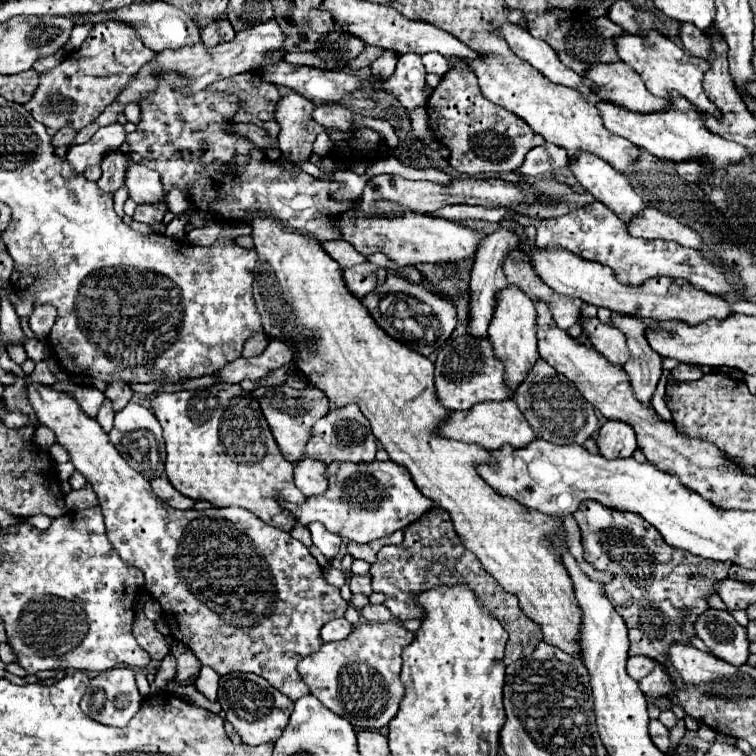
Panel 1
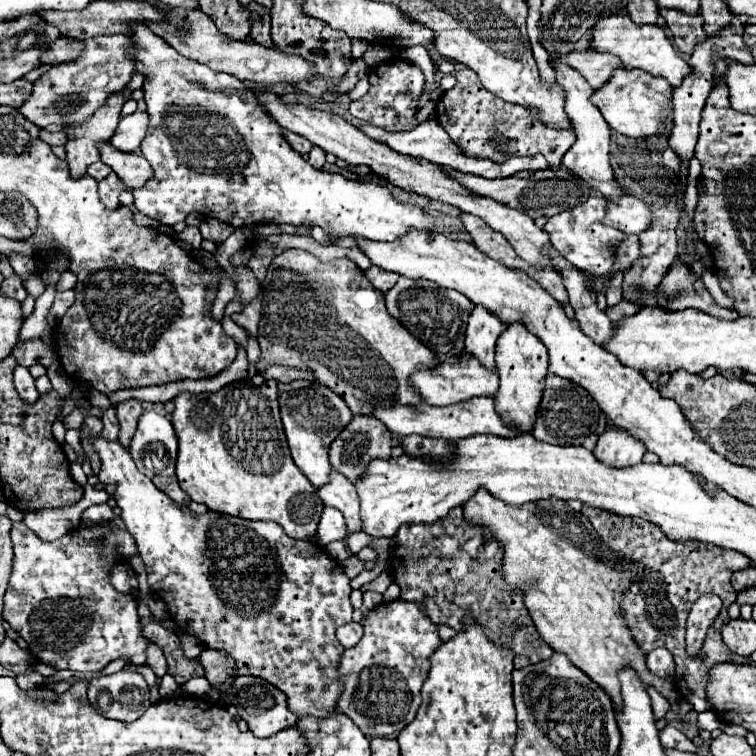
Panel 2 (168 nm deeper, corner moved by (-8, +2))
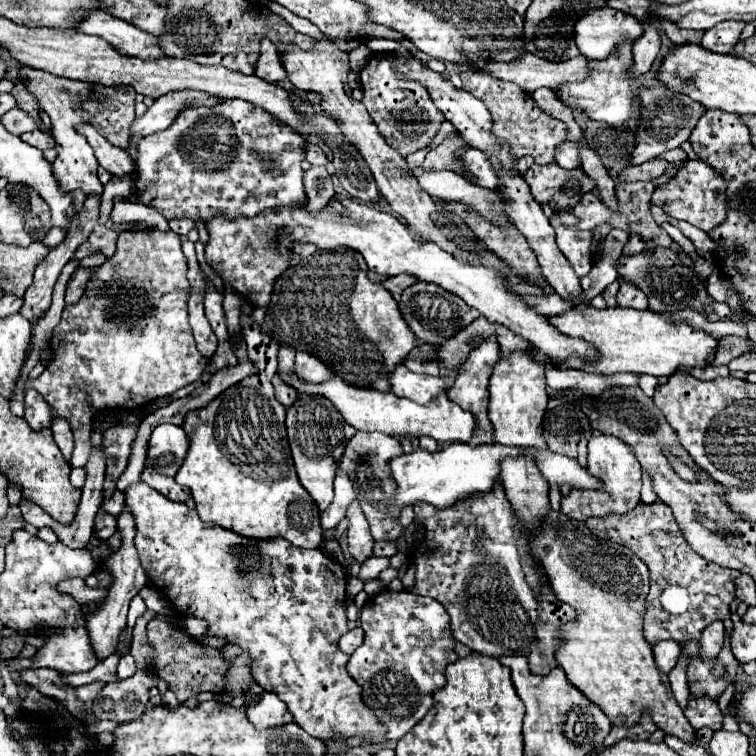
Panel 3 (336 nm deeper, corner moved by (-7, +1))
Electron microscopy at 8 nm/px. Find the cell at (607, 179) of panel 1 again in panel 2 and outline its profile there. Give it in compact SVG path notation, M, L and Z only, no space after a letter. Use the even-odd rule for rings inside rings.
M555 66L555 74L557 74L557 84L565 90L565 114L571 120L577 134L577 142L563 156L563 166L571 170L575 176L583 178L591 188L599 190L605 198L615 200L623 194L623 188L615 180L611 164L609 164L609 126L607 122L603 122L599 108L593 106L589 100L593 90L591 86L587 86L587 82L583 82L583 78L579 78L579 74L575 74L573 70L567 70L565 66Z

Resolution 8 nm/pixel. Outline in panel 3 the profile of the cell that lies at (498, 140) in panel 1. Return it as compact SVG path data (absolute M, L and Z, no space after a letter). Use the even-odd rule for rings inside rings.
M464 71L460 73L460 77L462 77L462 89L478 97L482 103L486 103L492 115L492 135L510 145L510 155L516 155L516 159L530 155L538 165L554 163L556 147L564 143L568 135L564 121L544 113L540 107L536 107L534 99L526 95L526 91L522 91L518 85L510 81L500 81L488 73L474 73L474 71Z

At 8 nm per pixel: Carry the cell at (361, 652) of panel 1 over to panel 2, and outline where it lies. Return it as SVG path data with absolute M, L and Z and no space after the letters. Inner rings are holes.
M401 598L393 602L383 602L377 608L369 610L369 614L363 618L363 628L363 640L359 640L357 646L345 650L339 662L339 672L345 682L339 710L349 716L367 738L387 738L399 734L415 718L421 706L421 686L429 672L429 656L441 646L441 638L435 640L437 626L431 622L423 606L415 602L405 602Z

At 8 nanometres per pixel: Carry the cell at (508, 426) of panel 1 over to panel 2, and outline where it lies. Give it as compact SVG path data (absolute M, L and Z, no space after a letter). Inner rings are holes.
M471 398L467 402L459 402L459 404L451 404L451 406L429 406L425 402L417 404L417 406L403 406L403 404L391 404L391 406L373 406L371 412L373 418L379 418L391 432L401 434L401 436L409 436L409 434L419 434L419 436L429 436L429 438L445 438L445 440L459 440L459 438L469 438L469 436L477 436L477 434L495 434L495 436L503 436L503 438L513 438L519 436L519 432L515 432L513 428L507 428L499 414L495 412L493 406L493 398Z

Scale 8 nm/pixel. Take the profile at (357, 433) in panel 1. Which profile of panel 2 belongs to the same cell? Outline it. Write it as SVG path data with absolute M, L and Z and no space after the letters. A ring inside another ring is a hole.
M355 416L351 426L347 426L347 430L343 430L343 434L339 434L339 438L331 444L329 460L335 470L339 470L345 478L349 478L349 482L357 482L361 476L365 476L369 462L375 458L389 458L391 448L393 448L391 432L377 418Z

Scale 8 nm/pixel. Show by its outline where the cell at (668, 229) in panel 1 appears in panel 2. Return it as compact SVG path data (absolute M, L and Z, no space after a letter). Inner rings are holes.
M625 194L617 202L607 200L603 224L613 226L625 234L641 234L651 224L651 210L643 200Z

